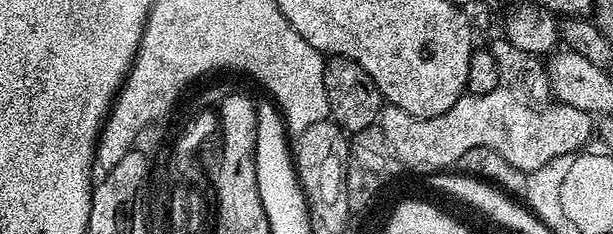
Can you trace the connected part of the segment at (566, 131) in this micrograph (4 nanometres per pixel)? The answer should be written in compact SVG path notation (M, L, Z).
M500 86L489 94L464 94L445 110L445 114L433 118L417 118L387 104L378 116L377 128L396 161L415 172L442 172L454 166L465 150L473 150L473 146L489 146L513 162L517 170L529 173L541 170L541 166L553 162L553 158L586 149L596 131L596 121L585 110L561 103L556 103L555 108L549 107L532 106L515 92Z

